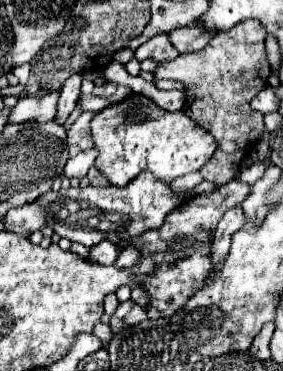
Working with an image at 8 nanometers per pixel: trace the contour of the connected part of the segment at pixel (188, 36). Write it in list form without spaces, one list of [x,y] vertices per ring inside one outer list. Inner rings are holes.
[[[187,25],[187,27],[179,27],[179,29],[173,29],[167,33],[173,47],[179,51],[179,53],[187,53],[187,51],[199,51],[203,49],[209,39],[213,37],[211,33],[199,33],[199,29],[195,29],[195,25]]]

